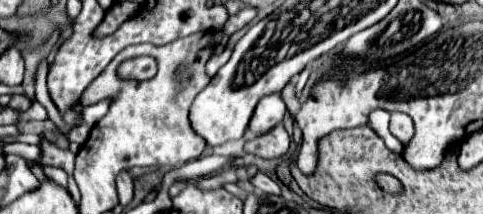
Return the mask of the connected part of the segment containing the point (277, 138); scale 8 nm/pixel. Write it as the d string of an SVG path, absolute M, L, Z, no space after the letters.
M281 123L273 127L269 133L263 133L261 137L253 137L245 141L247 153L253 153L265 159L279 159L287 153L287 149L289 149L289 135Z

